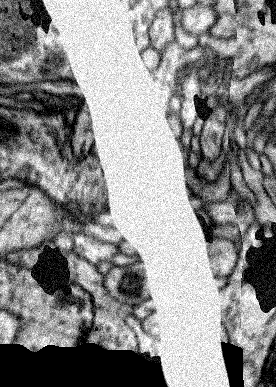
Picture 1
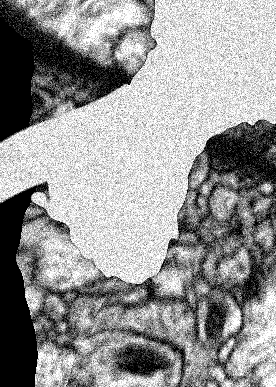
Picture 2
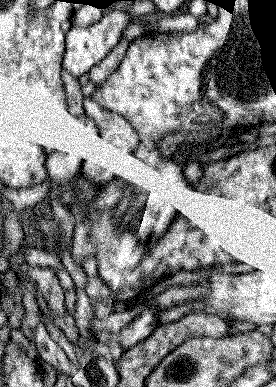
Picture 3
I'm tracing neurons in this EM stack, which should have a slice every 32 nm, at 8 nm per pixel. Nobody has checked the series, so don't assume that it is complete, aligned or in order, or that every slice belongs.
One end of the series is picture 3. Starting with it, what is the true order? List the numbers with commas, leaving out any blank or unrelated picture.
3, 2, 1

